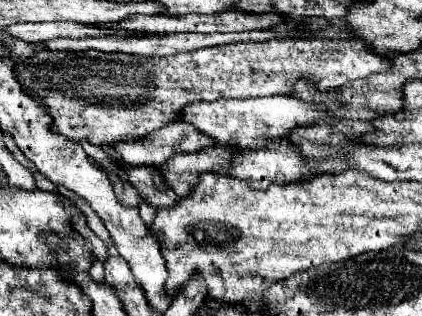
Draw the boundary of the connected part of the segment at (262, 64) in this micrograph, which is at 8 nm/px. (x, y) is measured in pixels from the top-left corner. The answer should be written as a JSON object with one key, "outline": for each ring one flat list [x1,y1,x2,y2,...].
{"outline":[[296,38,296,40,268,40,268,42,240,42,224,44,220,48,204,48,188,54,174,56,130,56,122,52,40,52,18,66,20,82,26,90,44,96,48,112,54,118,52,130,70,140,88,140,90,144,114,146,118,140,142,140,148,132,166,124,174,124,178,108,194,100,220,100,220,98,248,98,264,94,288,94,294,90,296,80,308,78,320,92,340,90,344,84,370,74,386,74,392,68,392,58,378,54,364,40,328,40,328,38]]}

